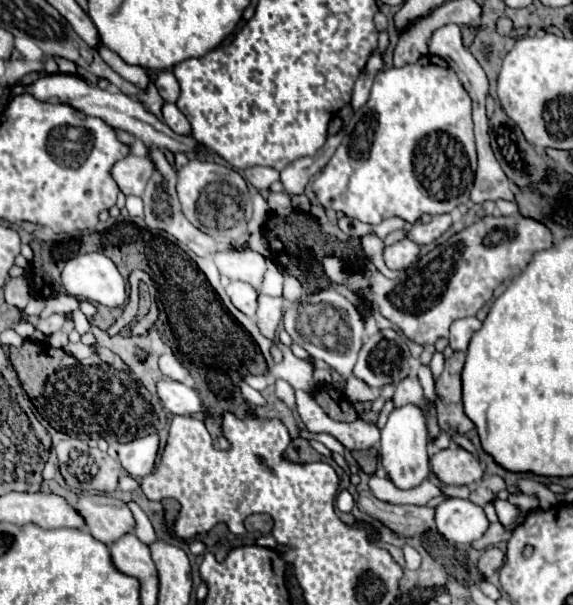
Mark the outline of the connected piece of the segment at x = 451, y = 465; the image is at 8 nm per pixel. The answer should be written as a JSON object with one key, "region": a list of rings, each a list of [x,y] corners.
{"region":[[[462,447],[442,449],[430,457],[432,471],[446,485],[474,485],[482,479],[478,459]]]}

